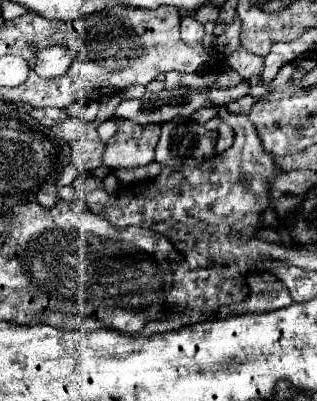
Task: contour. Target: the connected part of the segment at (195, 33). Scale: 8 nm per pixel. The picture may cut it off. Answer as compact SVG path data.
M185 16L181 18L180 38L183 42L192 45L197 42L202 42L205 36L204 25L199 24L195 18Z

